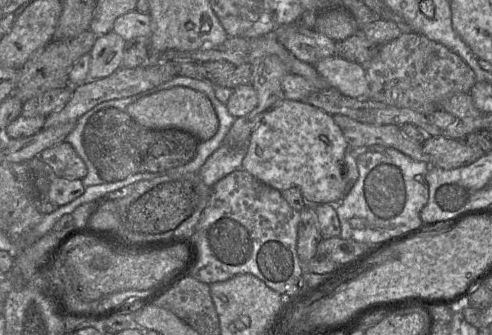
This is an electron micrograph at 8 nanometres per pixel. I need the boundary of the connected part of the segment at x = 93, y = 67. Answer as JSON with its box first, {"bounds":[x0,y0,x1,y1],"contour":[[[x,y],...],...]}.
{"bounds":[89,31,125,80],"contour":[[[112,31],[97,37],[90,51],[89,80],[108,77],[122,67],[125,43],[121,36]]]}

